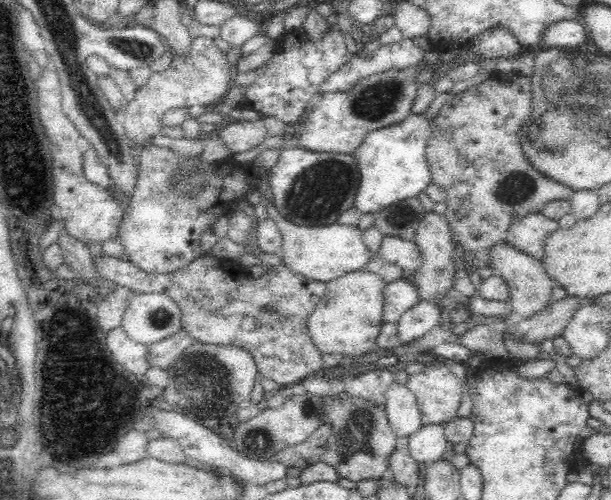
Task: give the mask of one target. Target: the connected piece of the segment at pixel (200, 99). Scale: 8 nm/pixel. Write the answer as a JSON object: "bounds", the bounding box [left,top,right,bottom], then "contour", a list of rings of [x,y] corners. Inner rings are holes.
{"bounds":[121,37,230,149],"contour":[[[195,37],[191,41],[188,57],[173,57],[172,63],[163,72],[153,72],[146,84],[138,89],[135,98],[126,105],[121,116],[121,124],[131,145],[137,149],[151,143],[163,128],[162,115],[174,107],[192,107],[203,105],[210,108],[214,101],[222,100],[230,85],[230,64],[214,44],[214,39]]]}

